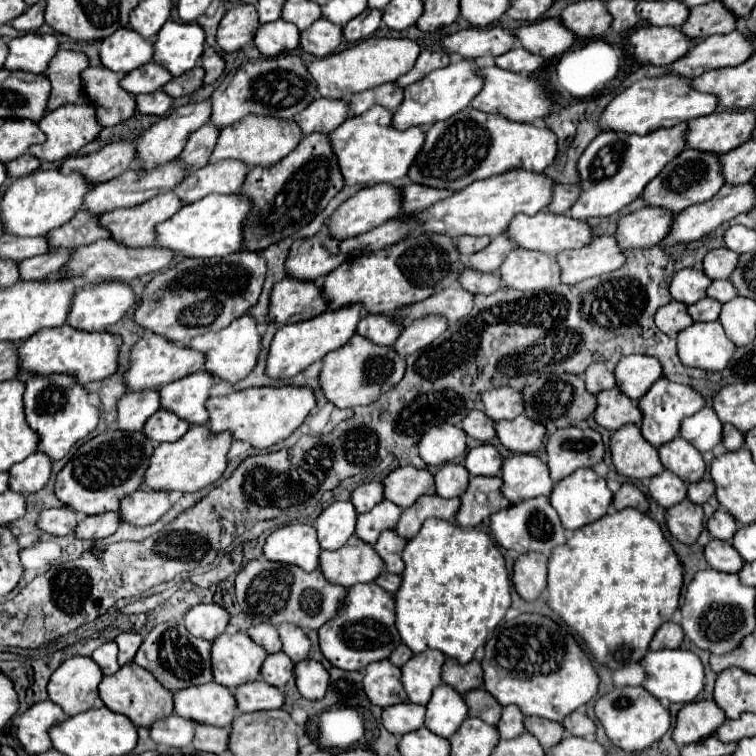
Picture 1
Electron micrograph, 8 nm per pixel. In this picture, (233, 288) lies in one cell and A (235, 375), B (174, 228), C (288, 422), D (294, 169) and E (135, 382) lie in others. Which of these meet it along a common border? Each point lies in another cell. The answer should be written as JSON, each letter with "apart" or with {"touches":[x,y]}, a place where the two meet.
{"A":{"touches":[215,331]},"B":{"touches":[209,257]},"C":"apart","D":{"touches":[250,251]},"E":{"touches":[166,338]}}

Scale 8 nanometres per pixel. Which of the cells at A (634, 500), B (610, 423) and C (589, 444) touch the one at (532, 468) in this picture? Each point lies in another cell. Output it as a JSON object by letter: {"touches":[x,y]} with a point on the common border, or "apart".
{"A":"apart","B":"apart","C":{"touches":[549,473]}}

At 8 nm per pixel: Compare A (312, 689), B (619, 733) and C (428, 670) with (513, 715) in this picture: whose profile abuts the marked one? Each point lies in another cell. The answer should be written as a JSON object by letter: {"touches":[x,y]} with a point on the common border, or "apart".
{"A":"apart","B":"apart","C":"apart"}

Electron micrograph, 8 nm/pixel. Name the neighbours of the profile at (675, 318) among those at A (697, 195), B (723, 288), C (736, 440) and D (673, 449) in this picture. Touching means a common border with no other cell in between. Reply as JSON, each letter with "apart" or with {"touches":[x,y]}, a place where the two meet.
{"A":"apart","B":"apart","C":"apart","D":"apart"}

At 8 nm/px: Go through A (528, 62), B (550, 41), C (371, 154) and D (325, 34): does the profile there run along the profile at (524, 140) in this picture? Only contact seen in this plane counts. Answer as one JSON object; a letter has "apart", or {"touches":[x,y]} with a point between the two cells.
{"A":"apart","B":"apart","C":{"touches":[417,154]},"D":"apart"}

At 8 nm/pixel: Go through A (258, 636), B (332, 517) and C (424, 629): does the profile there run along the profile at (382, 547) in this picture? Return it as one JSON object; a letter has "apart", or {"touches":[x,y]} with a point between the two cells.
{"A":"apart","B":"apart","C":{"touches":[402,557]}}

